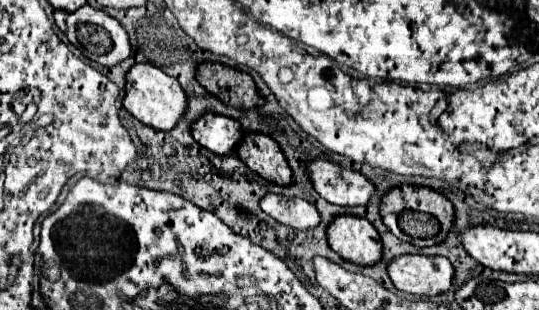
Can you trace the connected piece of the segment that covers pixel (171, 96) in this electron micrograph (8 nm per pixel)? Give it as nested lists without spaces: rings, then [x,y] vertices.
[[[135,64],[129,72],[127,72],[127,86],[125,86],[125,100],[123,106],[143,124],[161,130],[161,132],[169,132],[173,130],[179,120],[185,116],[187,112],[187,94],[183,92],[181,84],[167,76],[163,70],[159,70],[153,64]]]

